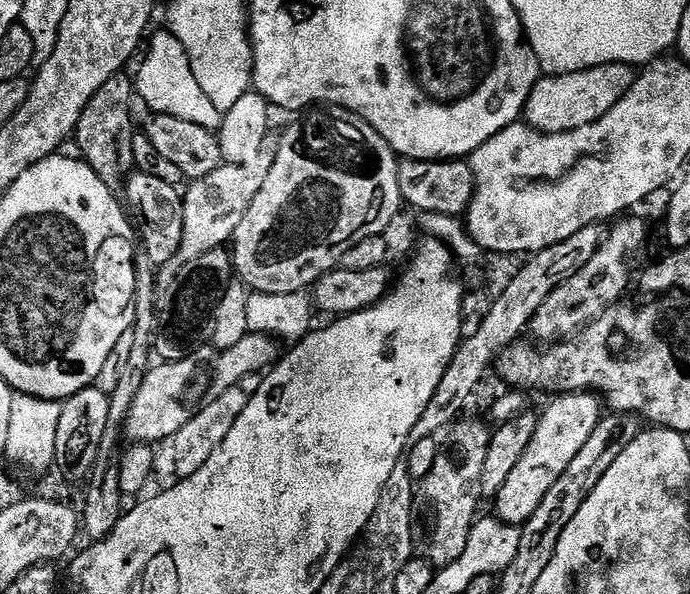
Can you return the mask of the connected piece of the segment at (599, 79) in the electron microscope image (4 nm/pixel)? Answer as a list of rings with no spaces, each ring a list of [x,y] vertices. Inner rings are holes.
[[[603,64],[561,76],[544,76],[531,85],[523,115],[528,127],[537,132],[578,130],[605,116],[631,90],[636,78],[631,64]]]

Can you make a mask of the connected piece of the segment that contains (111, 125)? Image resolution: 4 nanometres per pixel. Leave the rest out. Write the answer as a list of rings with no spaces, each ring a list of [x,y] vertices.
[[[124,72],[116,73],[95,92],[84,108],[74,133],[74,141],[76,140],[80,150],[79,157],[102,178],[105,185],[111,188],[118,187],[119,182],[121,185],[124,178],[118,142],[122,136],[122,130],[130,120],[128,112],[132,96],[134,97],[133,81],[125,74]]]

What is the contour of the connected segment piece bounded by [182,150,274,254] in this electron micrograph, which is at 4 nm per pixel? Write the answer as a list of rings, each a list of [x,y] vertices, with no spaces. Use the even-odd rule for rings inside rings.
[[[271,151],[261,152],[257,160],[249,164],[221,163],[220,167],[202,178],[191,181],[182,192],[182,211],[184,214],[183,251],[200,254],[204,244],[208,248],[216,248],[219,244],[227,245],[235,236],[250,202],[258,194],[264,177],[271,168],[274,156]]]

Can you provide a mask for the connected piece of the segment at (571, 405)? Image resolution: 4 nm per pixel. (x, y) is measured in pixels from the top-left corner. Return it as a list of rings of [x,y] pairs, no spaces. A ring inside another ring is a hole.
[[[591,392],[560,394],[553,400],[556,401],[544,413],[539,413],[530,446],[526,446],[514,470],[510,470],[510,478],[506,478],[503,486],[496,491],[495,515],[508,524],[522,526],[531,518],[546,496],[546,490],[550,490],[550,486],[562,478],[562,470],[574,462],[574,454],[582,450],[586,438],[594,434],[594,426],[598,426],[602,419],[601,401]]]

